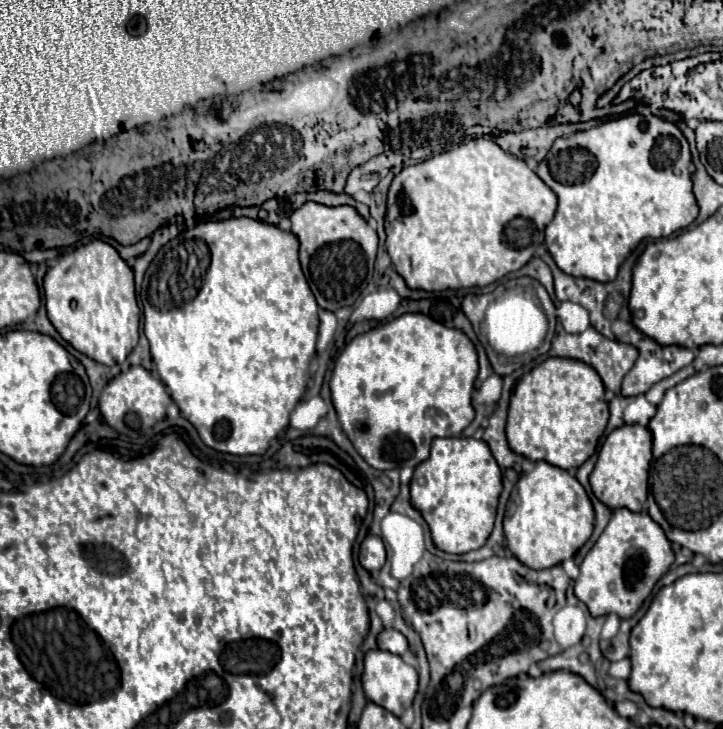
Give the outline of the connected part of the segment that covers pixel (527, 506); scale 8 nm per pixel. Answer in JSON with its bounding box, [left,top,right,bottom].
[504,460,594,570]

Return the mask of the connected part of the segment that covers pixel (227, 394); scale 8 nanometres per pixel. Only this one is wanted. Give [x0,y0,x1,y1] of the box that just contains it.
[142,218,318,454]

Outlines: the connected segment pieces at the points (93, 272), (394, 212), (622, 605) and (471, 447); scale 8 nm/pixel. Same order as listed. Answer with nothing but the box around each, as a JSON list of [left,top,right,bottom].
[[44,240,140,366],[386,138,558,292],[574,508,674,618],[410,438,502,554]]

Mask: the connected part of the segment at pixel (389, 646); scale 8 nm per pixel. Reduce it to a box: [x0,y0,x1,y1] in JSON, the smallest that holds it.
[378,628,408,656]

